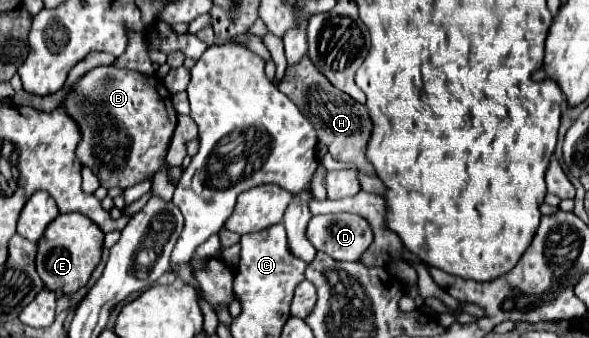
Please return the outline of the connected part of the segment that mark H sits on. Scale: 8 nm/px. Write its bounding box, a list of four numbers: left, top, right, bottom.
[278,56,386,194]

